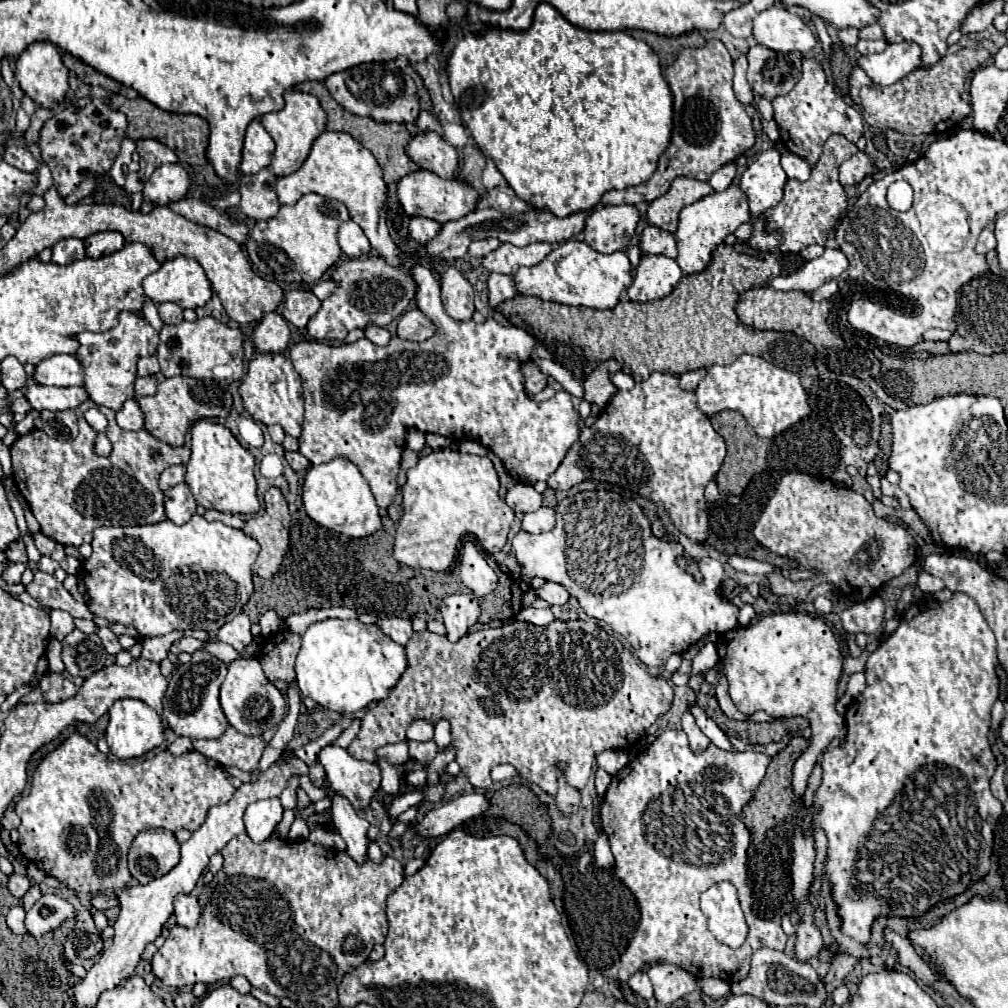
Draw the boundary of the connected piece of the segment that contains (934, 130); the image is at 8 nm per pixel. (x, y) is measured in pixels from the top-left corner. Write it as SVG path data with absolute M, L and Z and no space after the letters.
M963 48L955 54L943 56L933 68L917 68L903 80L891 86L877 86L869 76L855 66L849 76L849 95L863 108L863 118L869 126L881 130L895 130L901 134L945 134L953 130L965 116L971 114L971 104L961 98L965 84L977 66L983 66L991 54L985 48Z

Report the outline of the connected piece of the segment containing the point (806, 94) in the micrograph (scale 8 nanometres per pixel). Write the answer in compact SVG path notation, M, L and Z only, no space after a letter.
M803 58L801 80L789 94L773 98L773 108L783 144L793 154L805 158L811 166L819 160L821 148L831 134L843 135L855 144L864 132L861 114L853 106L849 106L831 84L827 84L825 70L815 58Z

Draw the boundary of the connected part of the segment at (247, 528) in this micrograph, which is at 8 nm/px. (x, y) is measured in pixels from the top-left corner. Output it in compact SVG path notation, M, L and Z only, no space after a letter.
M269 488L265 494L265 510L245 522L243 532L259 542L261 552L253 566L253 574L273 578L289 546L291 514L287 500L279 488Z

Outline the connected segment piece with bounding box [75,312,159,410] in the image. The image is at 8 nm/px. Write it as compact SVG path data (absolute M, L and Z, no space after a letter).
M121 312L119 324L107 332L83 332L77 336L79 350L77 358L85 366L85 390L89 392L89 398L99 404L107 406L111 410L121 410L123 402L133 398L133 384L137 378L137 360L145 354L153 354L153 348L159 346L159 334L151 328L151 324L133 314L133 312Z

